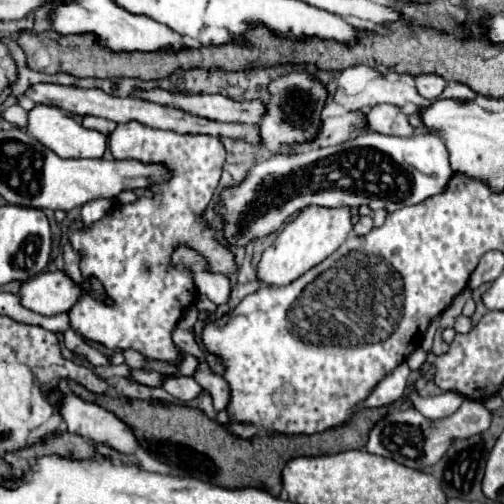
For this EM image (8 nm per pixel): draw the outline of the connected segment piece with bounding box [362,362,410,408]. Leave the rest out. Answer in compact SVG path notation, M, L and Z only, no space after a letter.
M402 362L396 370L392 370L390 374L386 374L376 388L372 390L372 394L362 402L366 408L380 408L380 406L390 406L396 400L402 398L406 384L408 384L408 374L410 368L406 362Z

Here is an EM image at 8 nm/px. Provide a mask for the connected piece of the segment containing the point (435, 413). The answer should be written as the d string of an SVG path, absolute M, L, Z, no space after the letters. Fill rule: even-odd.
M413 384L409 386L409 397L414 402L414 408L420 414L424 414L430 422L438 422L452 416L460 408L460 404L466 400L462 394L456 394L456 392L444 392L440 396L422 398L418 396Z

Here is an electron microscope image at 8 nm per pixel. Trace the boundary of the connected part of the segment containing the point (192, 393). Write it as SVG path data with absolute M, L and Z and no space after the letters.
M166 378L162 386L168 394L172 394L178 400L192 400L202 394L202 386L194 378Z

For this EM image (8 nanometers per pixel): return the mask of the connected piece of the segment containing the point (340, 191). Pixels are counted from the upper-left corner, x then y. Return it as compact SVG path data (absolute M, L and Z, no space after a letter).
M366 132L338 146L304 150L290 156L276 154L256 162L242 184L224 190L222 204L216 210L224 216L222 236L226 244L236 248L246 246L248 240L272 234L288 216L314 204L326 208L358 208L368 204L372 210L386 208L394 212L440 194L450 178L448 150L440 136L416 134L400 138Z

